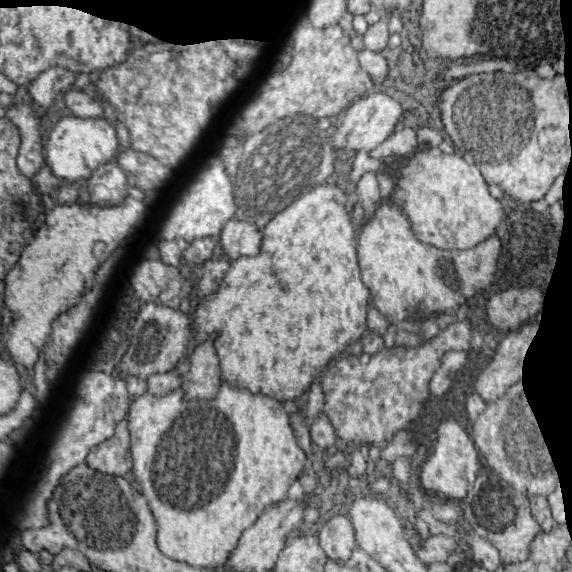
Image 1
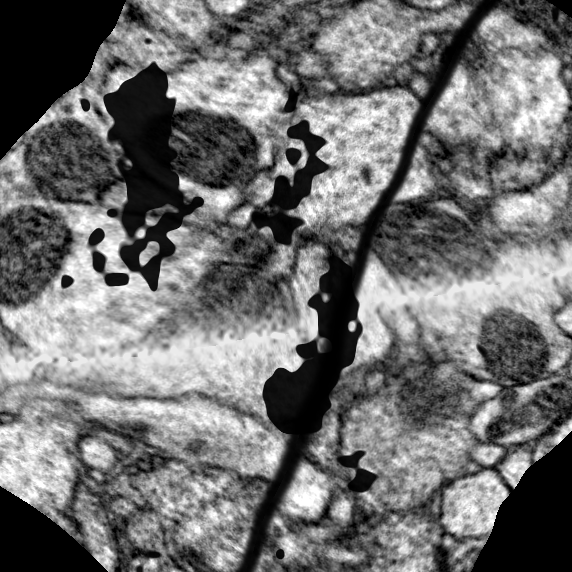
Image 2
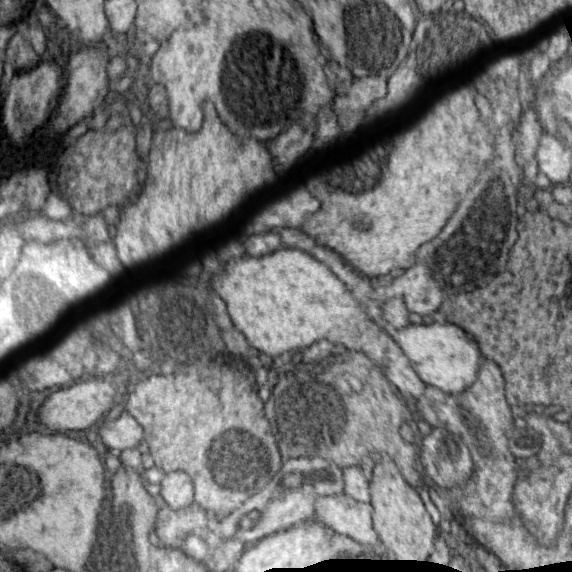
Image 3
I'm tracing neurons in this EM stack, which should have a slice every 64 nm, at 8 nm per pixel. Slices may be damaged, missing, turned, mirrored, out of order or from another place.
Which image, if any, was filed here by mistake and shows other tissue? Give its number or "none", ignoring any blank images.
none

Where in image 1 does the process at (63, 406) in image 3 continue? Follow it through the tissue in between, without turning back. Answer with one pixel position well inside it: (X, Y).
(372, 118)

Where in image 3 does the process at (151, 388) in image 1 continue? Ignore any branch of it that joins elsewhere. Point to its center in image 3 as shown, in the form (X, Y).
(327, 127)

